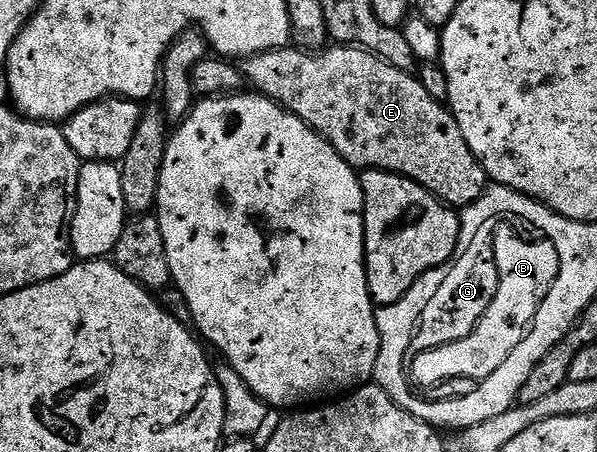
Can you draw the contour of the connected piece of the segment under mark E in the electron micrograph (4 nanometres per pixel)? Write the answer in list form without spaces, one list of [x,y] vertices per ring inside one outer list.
[[[338,44],[328,45],[322,52],[266,50],[246,59],[245,78],[264,98],[278,102],[316,130],[356,171],[388,170],[390,174],[403,174],[452,208],[473,204],[489,185],[483,165],[473,156],[469,144],[465,144],[465,136],[461,136],[461,128],[450,109],[429,96],[414,73],[401,71],[368,50]]]

